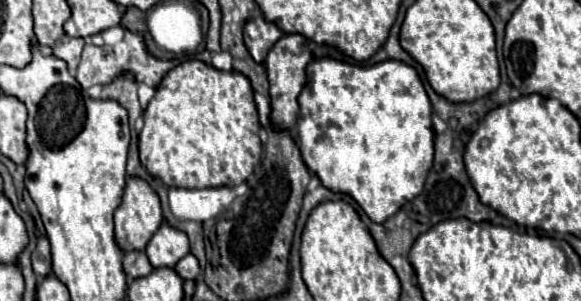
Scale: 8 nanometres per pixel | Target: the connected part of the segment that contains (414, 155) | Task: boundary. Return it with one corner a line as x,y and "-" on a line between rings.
322,57
308,63
306,75
306,87
298,97
300,117
296,123
298,147
304,163
320,177
322,185
328,189
352,195
372,221
386,221
404,203
422,191
426,175
432,169
432,105
418,71
412,65
392,59
376,65
356,65
332,57

